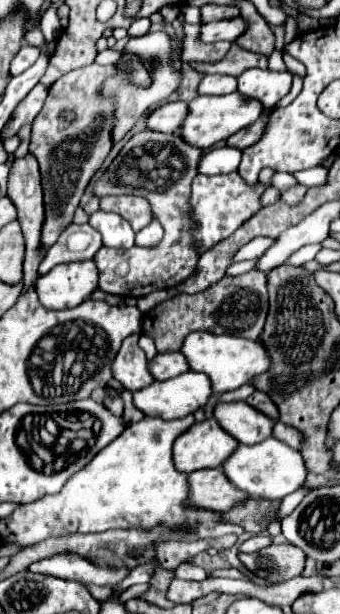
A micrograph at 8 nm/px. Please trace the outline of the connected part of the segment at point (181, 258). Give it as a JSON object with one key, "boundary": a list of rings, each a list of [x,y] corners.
{"boundary":[[[143,131],[133,135],[111,167],[99,177],[95,183],[95,195],[123,195],[133,193],[145,197],[155,217],[161,221],[165,229],[163,241],[155,249],[109,249],[101,247],[97,251],[95,263],[99,267],[99,289],[125,295],[125,297],[143,297],[159,289],[169,289],[183,283],[187,277],[197,273],[199,253],[193,249],[193,237],[189,237],[189,229],[193,229],[193,217],[189,217],[189,189],[193,177],[197,177],[197,163],[203,157],[203,149],[191,149],[187,141],[181,137],[157,133],[157,131]]]}

